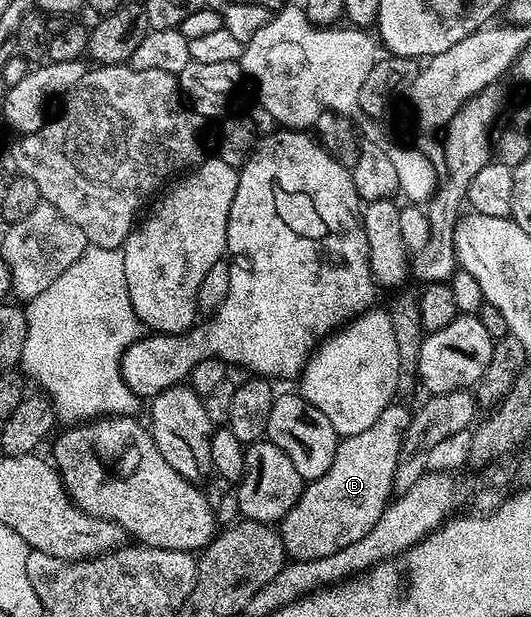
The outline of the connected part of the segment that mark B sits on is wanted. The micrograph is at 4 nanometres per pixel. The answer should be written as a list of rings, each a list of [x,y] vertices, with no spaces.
[[[390,405],[379,413],[379,421],[363,429],[363,433],[344,436],[338,442],[335,461],[331,461],[331,469],[323,473],[323,477],[306,482],[296,505],[280,520],[281,540],[285,545],[285,554],[290,560],[315,561],[319,557],[331,557],[331,553],[339,553],[339,549],[347,549],[347,545],[355,545],[371,528],[375,521],[383,517],[386,507],[394,498],[393,482],[395,469],[405,450],[405,434],[409,429],[410,408]]]

